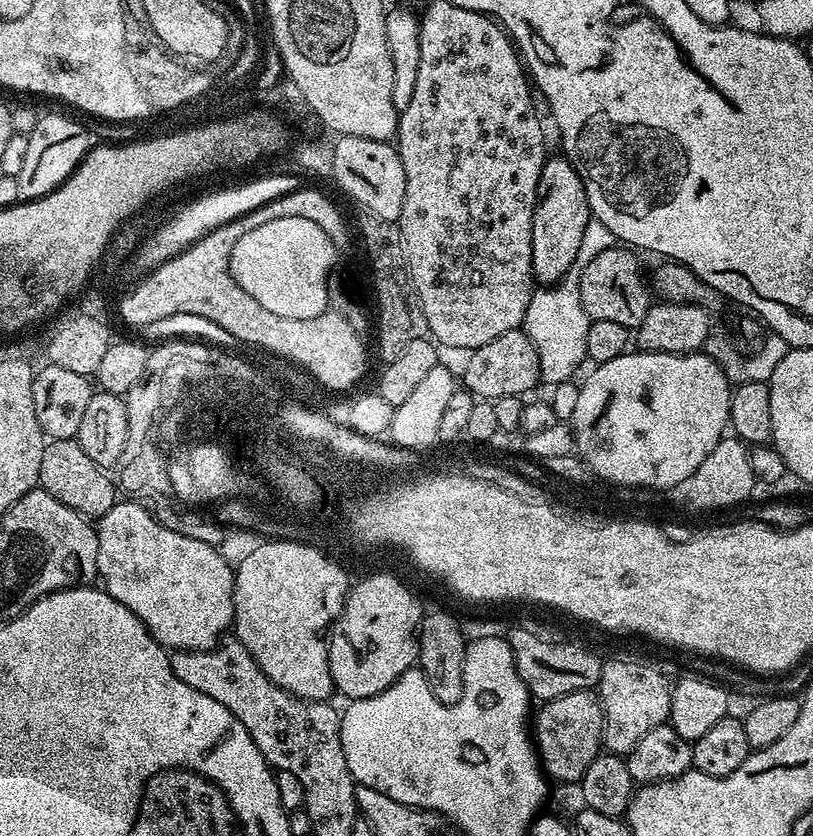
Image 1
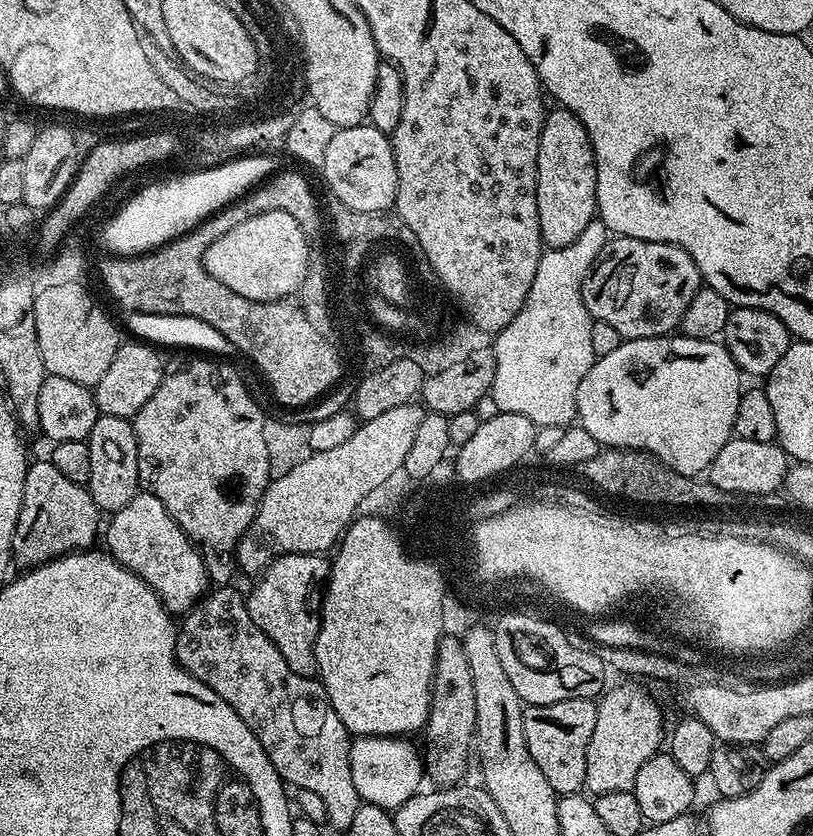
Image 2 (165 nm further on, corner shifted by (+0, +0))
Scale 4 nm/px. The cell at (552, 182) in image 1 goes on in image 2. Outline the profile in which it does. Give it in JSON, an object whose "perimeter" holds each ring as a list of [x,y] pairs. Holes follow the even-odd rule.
{"perimeter":[[[556,106],[545,115],[544,129],[538,142],[538,170],[536,171],[536,197],[538,198],[538,226],[540,239],[548,248],[570,246],[592,220],[597,219],[596,210],[596,159],[588,141],[586,126],[573,112]]]}

